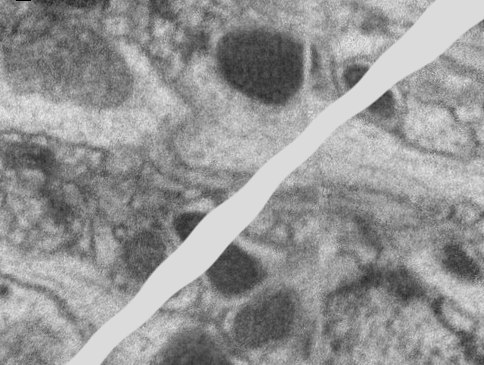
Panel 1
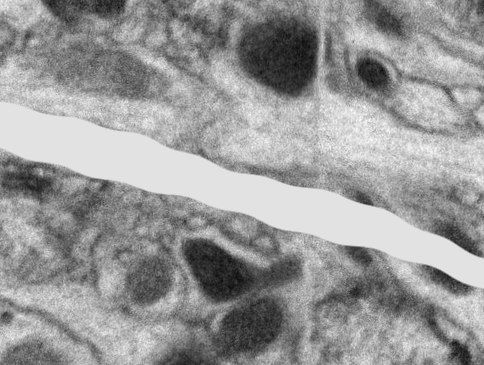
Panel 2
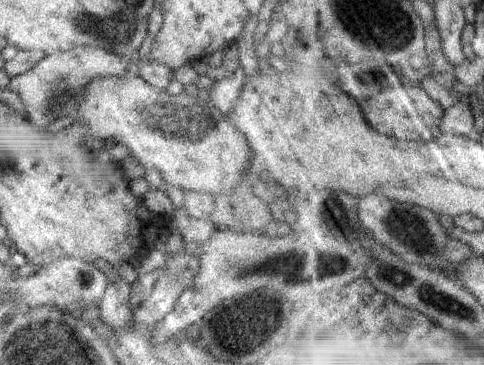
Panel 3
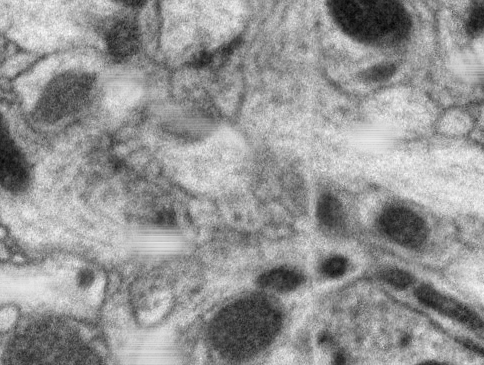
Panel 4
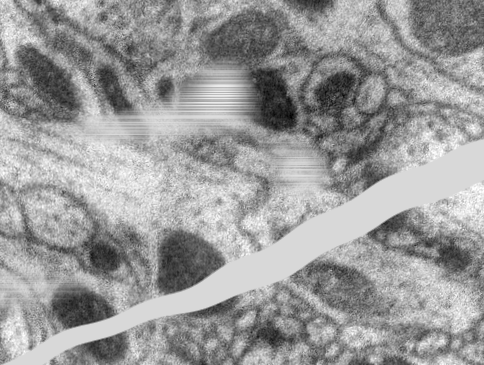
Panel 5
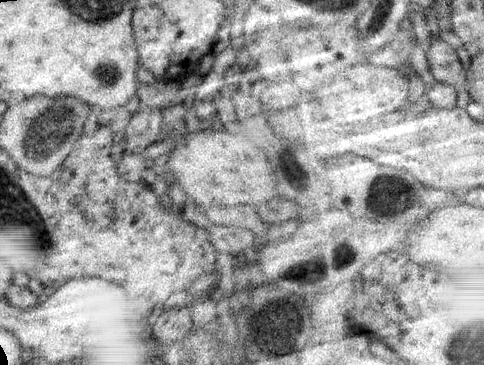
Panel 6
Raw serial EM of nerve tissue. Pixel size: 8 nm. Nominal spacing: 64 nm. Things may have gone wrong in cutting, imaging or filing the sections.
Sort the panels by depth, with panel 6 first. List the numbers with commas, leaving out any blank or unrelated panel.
6, 4, 3, 5, 2, 1

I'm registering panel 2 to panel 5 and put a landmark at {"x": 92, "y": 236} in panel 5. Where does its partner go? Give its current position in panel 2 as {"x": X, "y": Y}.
{"x": 384, "y": 91}

